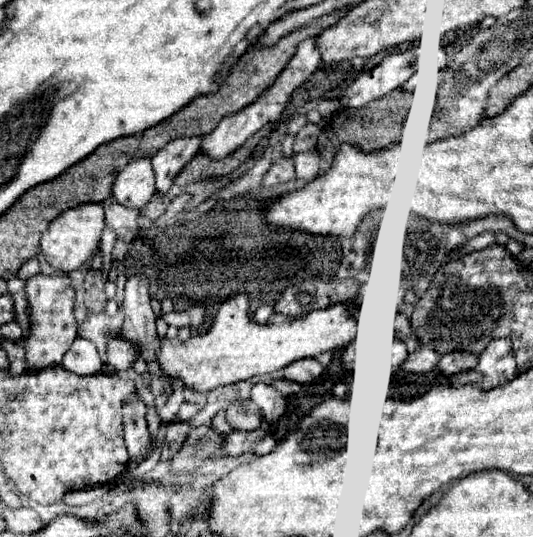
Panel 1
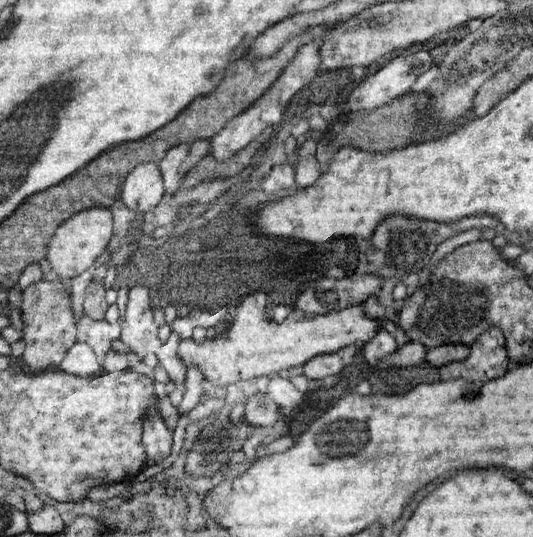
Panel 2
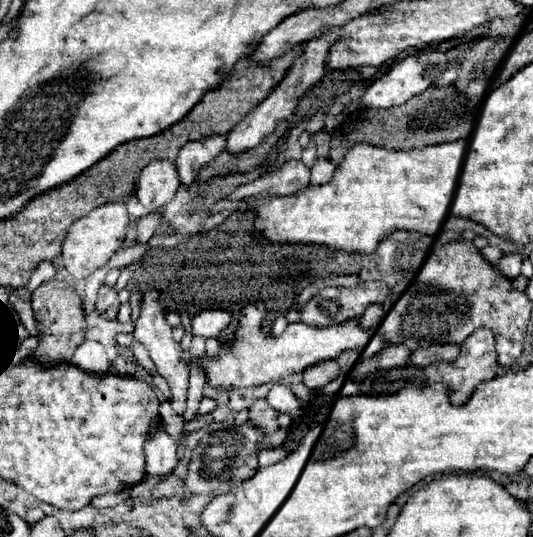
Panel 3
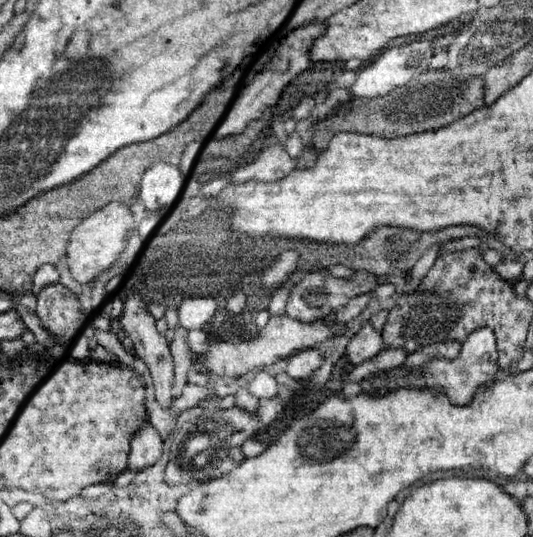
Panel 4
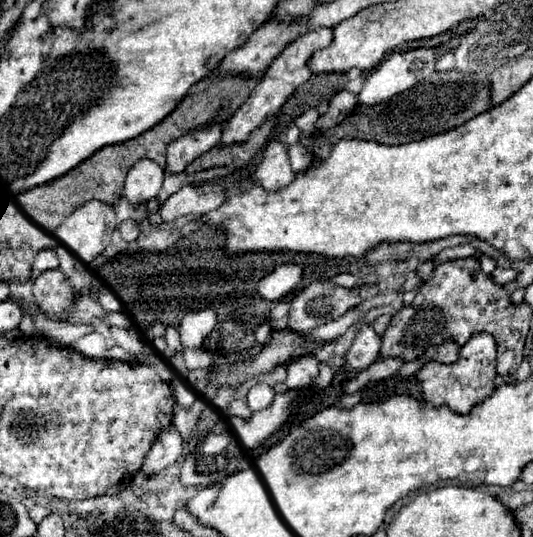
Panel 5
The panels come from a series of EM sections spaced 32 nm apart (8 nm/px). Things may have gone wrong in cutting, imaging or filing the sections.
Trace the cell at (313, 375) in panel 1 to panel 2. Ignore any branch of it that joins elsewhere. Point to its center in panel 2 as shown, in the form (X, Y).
(319, 368)

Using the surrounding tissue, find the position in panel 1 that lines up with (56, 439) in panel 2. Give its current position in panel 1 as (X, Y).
(39, 442)

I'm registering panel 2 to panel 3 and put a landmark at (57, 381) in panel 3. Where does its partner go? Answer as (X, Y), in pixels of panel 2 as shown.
(46, 384)

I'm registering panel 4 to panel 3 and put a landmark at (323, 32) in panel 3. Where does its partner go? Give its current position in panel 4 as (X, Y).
(310, 23)

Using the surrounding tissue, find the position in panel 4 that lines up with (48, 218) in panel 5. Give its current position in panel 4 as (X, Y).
(68, 217)

